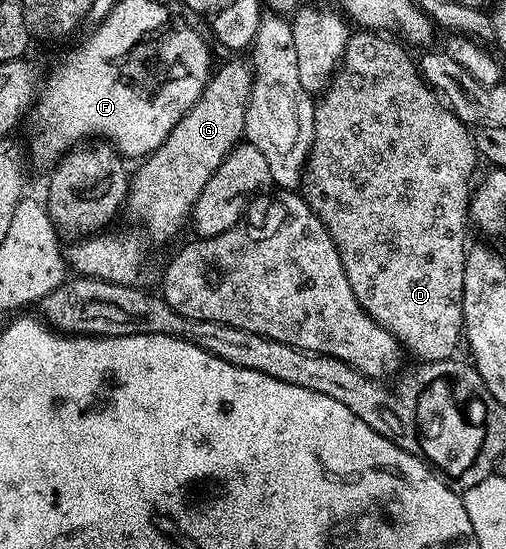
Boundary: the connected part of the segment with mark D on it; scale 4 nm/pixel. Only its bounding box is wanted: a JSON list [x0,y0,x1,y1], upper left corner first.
[306,29,478,363]

